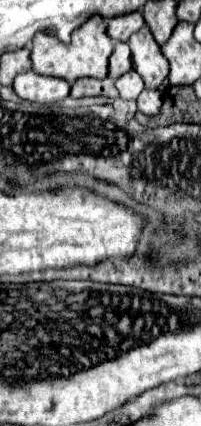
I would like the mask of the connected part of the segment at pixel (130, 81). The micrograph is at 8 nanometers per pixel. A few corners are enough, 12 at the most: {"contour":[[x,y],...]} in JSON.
{"contour":[[132,69],[116,79],[122,99],[142,93],[142,77]]}

